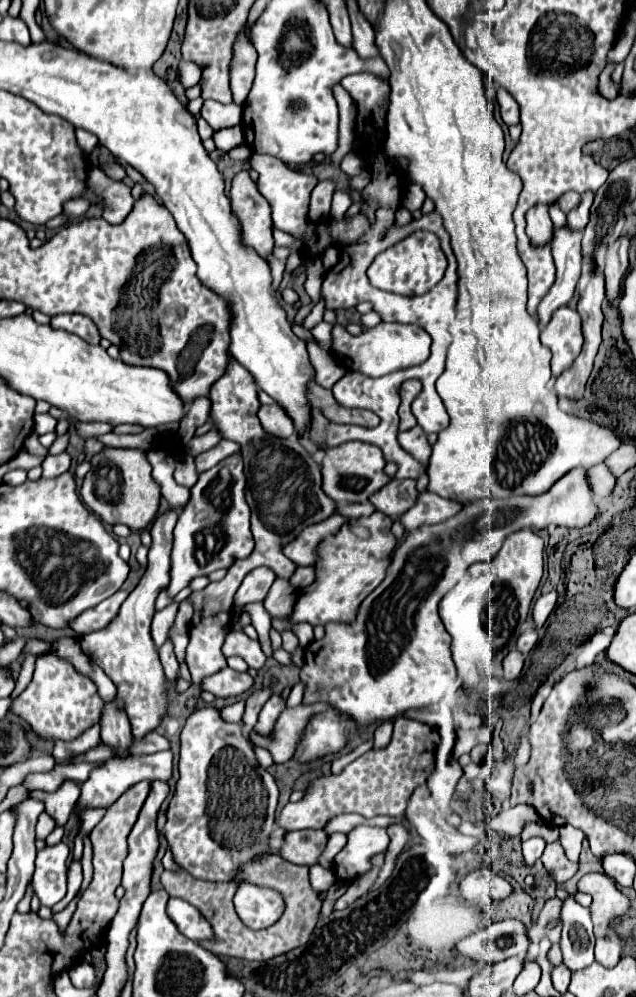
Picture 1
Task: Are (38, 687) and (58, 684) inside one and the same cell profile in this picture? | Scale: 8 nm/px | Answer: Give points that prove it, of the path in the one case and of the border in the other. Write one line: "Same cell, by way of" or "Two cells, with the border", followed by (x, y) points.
Same cell, by way of (48, 684)

